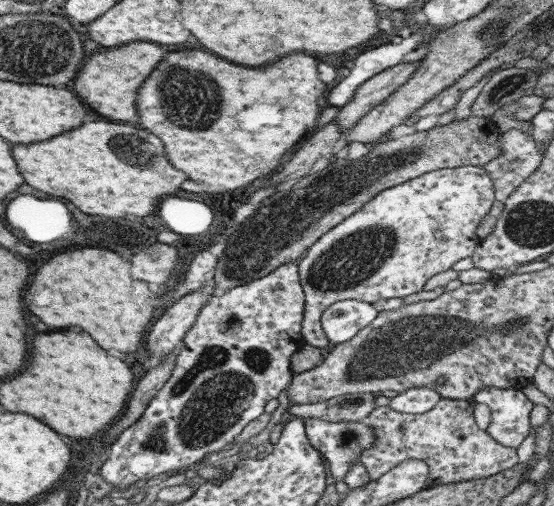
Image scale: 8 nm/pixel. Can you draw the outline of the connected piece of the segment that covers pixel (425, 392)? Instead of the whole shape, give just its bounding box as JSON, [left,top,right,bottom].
[389,386,441,414]

